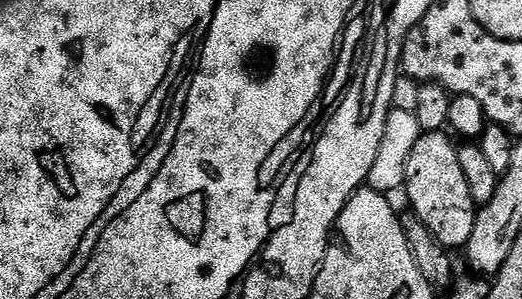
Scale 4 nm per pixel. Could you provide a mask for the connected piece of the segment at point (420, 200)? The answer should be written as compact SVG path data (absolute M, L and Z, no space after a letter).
M422 132L419 143L415 143L411 151L411 159L407 159L403 193L409 196L412 216L423 222L439 244L456 251L469 242L477 209L471 199L471 187L467 187L467 178L463 175L463 167L459 167L457 145L448 132Z

